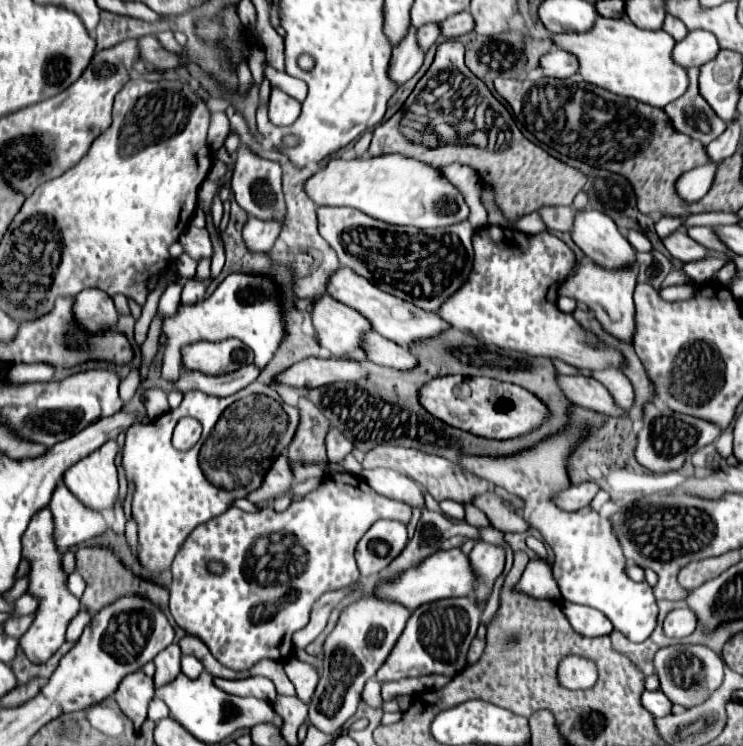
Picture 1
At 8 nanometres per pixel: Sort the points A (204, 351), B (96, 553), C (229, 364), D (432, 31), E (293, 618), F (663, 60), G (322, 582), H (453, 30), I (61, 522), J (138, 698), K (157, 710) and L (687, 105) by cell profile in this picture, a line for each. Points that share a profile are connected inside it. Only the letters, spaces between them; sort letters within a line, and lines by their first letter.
A C
B
D
E G
F
H
I
J
K
L

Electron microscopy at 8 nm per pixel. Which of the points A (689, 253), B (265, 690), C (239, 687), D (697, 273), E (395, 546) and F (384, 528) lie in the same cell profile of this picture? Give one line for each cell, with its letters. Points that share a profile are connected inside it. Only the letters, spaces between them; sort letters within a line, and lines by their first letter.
A
B C
D
E F

